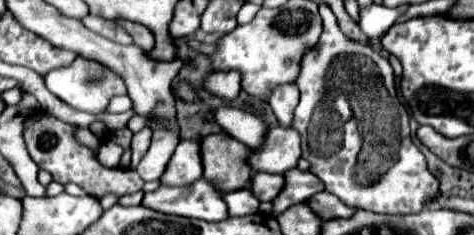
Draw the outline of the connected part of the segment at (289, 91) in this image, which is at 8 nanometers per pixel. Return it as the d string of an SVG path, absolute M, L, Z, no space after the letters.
M285 83L283 87L275 87L275 91L271 91L271 99L267 101L279 121L279 125L289 127L291 119L293 119L293 111L299 103L299 89L295 83Z

